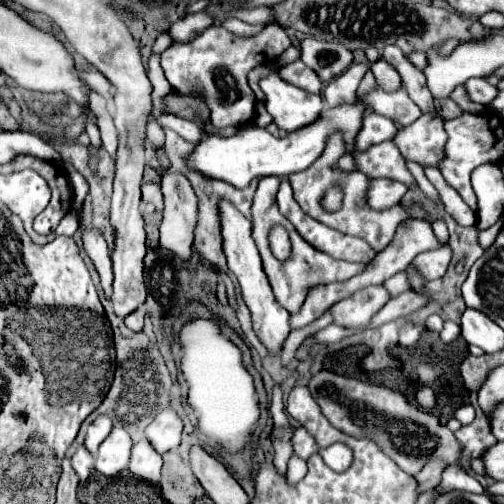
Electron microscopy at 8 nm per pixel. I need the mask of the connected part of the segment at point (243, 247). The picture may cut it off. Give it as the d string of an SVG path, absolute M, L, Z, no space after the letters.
M225 200L221 202L221 234L223 234L223 250L227 256L229 270L237 276L237 280L241 284L243 300L251 310L253 330L257 332L259 340L269 348L269 352L279 352L279 348L283 346L285 338L291 332L291 324L289 324L291 314L275 300L275 294L267 280L267 274L263 272L263 266L261 266L261 256L251 238L251 228L253 228L253 224L249 220L245 220L245 216L233 204L229 204Z

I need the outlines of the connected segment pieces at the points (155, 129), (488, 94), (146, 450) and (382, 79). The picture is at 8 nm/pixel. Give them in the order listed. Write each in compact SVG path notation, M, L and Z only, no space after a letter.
M150 117L146 125L146 141L154 149L160 149L165 143L165 133L156 119Z
M471 78L471 80L465 82L465 86L467 86L467 92L469 92L469 98L471 98L473 102L483 104L483 106L491 104L493 98L495 98L497 92L499 92L499 90L497 90L495 86L491 86L485 78Z
M139 440L133 450L131 450L131 462L129 462L129 470L135 476L141 476L147 482L159 482L161 476L161 456L157 452L153 452L151 444L147 444L147 440Z
M383 58L371 66L371 72L375 74L379 88L383 88L387 92L395 92L401 86L399 72L395 72L395 68L391 68Z

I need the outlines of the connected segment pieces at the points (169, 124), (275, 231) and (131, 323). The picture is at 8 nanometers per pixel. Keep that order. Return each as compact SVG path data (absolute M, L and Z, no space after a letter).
M163 114L159 118L159 124L163 128L175 130L179 136L183 136L187 142L193 142L193 144L197 144L203 138L203 134L205 134L203 128L197 122L187 120L187 118L179 118L179 116L173 116L173 114Z
M275 225L269 233L269 242L271 242L271 250L279 260L287 260L289 252L291 252L291 243L289 235L283 226Z
M137 308L135 312L131 312L127 318L125 318L125 324L131 328L131 330L141 330L143 328L143 310Z

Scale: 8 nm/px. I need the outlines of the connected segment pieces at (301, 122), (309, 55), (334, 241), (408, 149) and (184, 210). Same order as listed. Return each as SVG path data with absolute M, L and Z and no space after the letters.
M277 72L269 74L259 82L265 92L265 108L273 116L273 122L285 130L295 132L313 124L323 110L321 96L309 94L301 88L295 88L279 78Z
M305 38L301 42L301 60L325 82L343 74L353 62L353 54L335 42Z
M285 178L277 193L277 206L281 214L295 226L299 236L303 236L303 240L313 244L313 248L331 254L331 258L367 265L375 257L376 253L365 240L333 230L319 220L307 216L295 202L291 186Z
M435 112L423 114L413 124L399 128L393 142L401 150L403 158L419 162L421 166L437 166L443 158L443 144L447 142L443 118Z
M179 172L161 176L161 192L165 196L165 210L159 228L159 244L179 258L189 260L193 254L193 230L199 212L197 196L189 180Z

